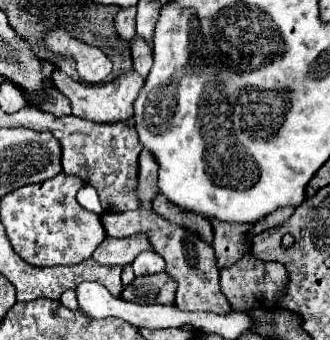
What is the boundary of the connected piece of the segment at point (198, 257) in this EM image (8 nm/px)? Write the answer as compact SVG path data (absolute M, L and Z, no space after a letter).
M133 210L133 212L107 212L101 216L103 228L107 236L113 238L125 238L133 234L147 234L149 244L157 254L163 256L167 262L167 276L171 276L177 282L177 296L175 296L175 306L187 312L215 312L215 314L231 314L231 306L227 304L227 298L223 296L219 288L219 268L215 264L215 252L213 246L203 244L197 236L191 236L185 228L179 228L159 214L143 212L143 210Z

